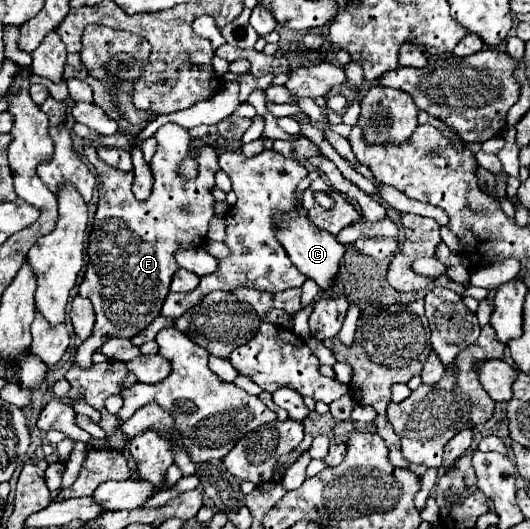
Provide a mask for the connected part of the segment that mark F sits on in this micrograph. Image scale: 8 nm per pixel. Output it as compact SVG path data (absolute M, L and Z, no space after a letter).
M167 123L163 127L159 127L153 135L157 139L157 149L155 155L151 159L151 171L155 177L155 185L153 185L153 193L147 201L139 201L135 199L132 191L133 171L123 172L105 165L99 157L93 145L85 145L81 155L95 167L97 171L97 183L99 183L99 205L97 205L97 213L95 213L95 221L93 221L93 231L89 235L89 267L87 273L83 277L83 283L79 285L79 295L87 297L97 313L97 321L95 321L95 329L93 335L77 349L77 359L75 363L79 367L89 367L91 365L91 355L101 349L101 341L109 339L109 337L135 337L139 331L143 331L159 313L163 307L163 301L169 293L169 285L171 285L171 277L177 271L177 261L173 257L173 253L177 249L193 249L193 247L201 247L205 243L205 235L207 235L207 225L213 217L213 195L211 189L215 185L215 173L219 171L219 161L217 161L217 151L213 147L201 147L195 155L197 155L197 163L199 163L199 175L193 181L185 181L183 177L177 177L177 165L191 153L191 141L189 141L189 133L187 129L175 125L175 123Z

